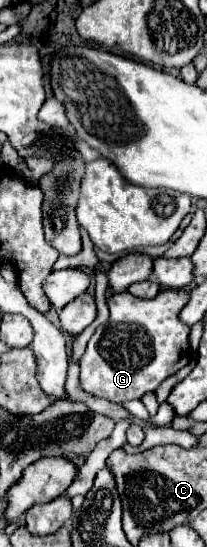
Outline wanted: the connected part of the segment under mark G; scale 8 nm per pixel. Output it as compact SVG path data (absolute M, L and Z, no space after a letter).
M168 288L162 290L162 292L158 292L158 296L152 298L152 300L140 300L140 298L132 296L130 292L120 292L120 294L110 296L110 298L108 298L110 318L108 318L106 324L100 324L100 326L96 328L94 336L90 338L90 342L88 342L88 346L86 346L86 354L84 354L82 360L80 360L80 388L82 388L84 392L96 396L96 398L106 398L106 400L110 400L110 402L118 402L118 404L120 404L120 402L126 402L126 400L142 398L146 392L154 392L154 390L162 384L162 380L166 380L168 376L172 376L172 374L176 374L180 368L184 368L184 366L188 364L188 360L190 360L190 352L188 352L188 348L190 348L190 344L188 344L190 328L178 320L178 312L182 310L182 306L184 306L186 302L188 302L188 292L186 292L186 290L168 290Z

